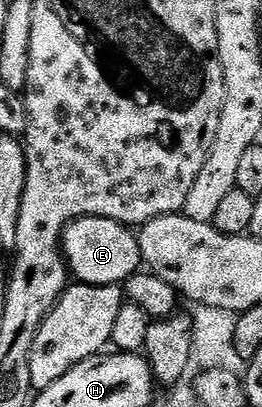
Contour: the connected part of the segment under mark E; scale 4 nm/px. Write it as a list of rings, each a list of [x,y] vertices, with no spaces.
[[[80,217],[78,221],[72,221],[65,228],[61,248],[70,274],[82,285],[121,285],[143,265],[137,233],[115,219]]]

